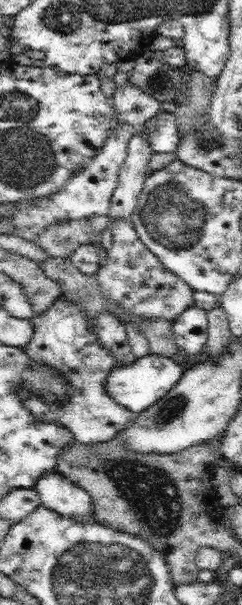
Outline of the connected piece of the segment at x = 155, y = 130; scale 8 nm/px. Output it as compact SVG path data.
M161 110L144 123L138 134L148 136L154 153L174 153L181 137L174 115L166 110Z

